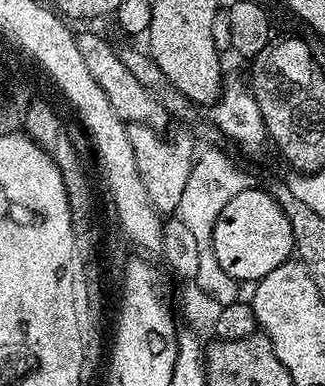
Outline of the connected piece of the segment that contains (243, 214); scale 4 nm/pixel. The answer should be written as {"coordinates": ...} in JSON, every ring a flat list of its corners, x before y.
{"coordinates":[[252,186,241,190,239,194,234,195,225,208,217,215,217,220,213,226,211,238,211,252,216,256,217,264,221,269,229,274,235,281,258,282,269,270,277,270,286,260,292,259,295,251,293,230,289,224,289,218,285,216,279,202,274,199,270,191,262,192,258,186]]}

